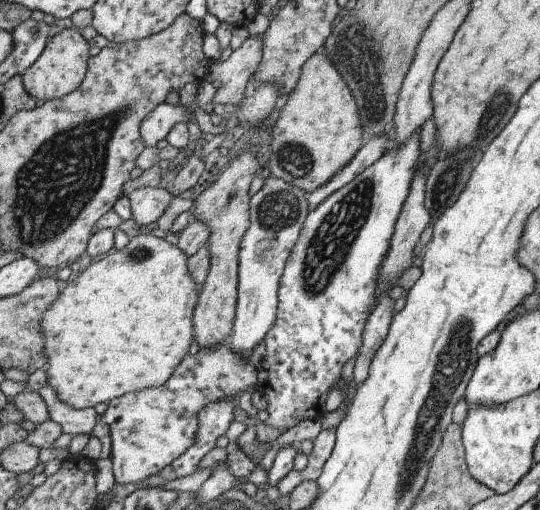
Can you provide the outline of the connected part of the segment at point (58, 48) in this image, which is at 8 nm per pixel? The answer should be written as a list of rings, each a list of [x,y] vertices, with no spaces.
[[[76,28],[63,29],[47,41],[39,58],[22,74],[25,90],[36,100],[58,99],[81,84],[88,69],[89,42]]]

